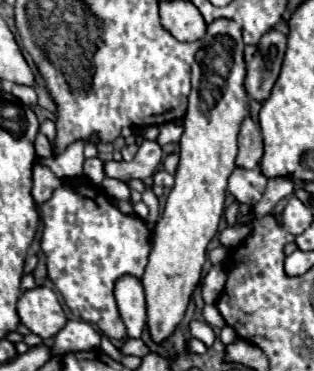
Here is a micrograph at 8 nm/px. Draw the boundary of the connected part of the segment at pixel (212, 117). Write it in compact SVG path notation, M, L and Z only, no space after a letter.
M215 20L207 26L207 34L203 38L203 48L197 52L195 62L191 66L191 96L189 108L183 118L185 132L181 136L181 152L179 152L179 168L175 172L175 186L167 198L165 212L157 220L153 230L153 250L149 256L149 264L141 278L147 298L147 324L151 338L155 342L165 340L173 334L175 326L183 320L187 304L191 300L193 290L201 282L201 270L207 260L207 246L213 236L219 232L219 222L225 208L225 192L227 192L227 178L235 170L235 156L237 156L237 134L243 118L247 116L247 94L243 86L245 78L245 62L243 62L243 38L241 26L233 20Z

